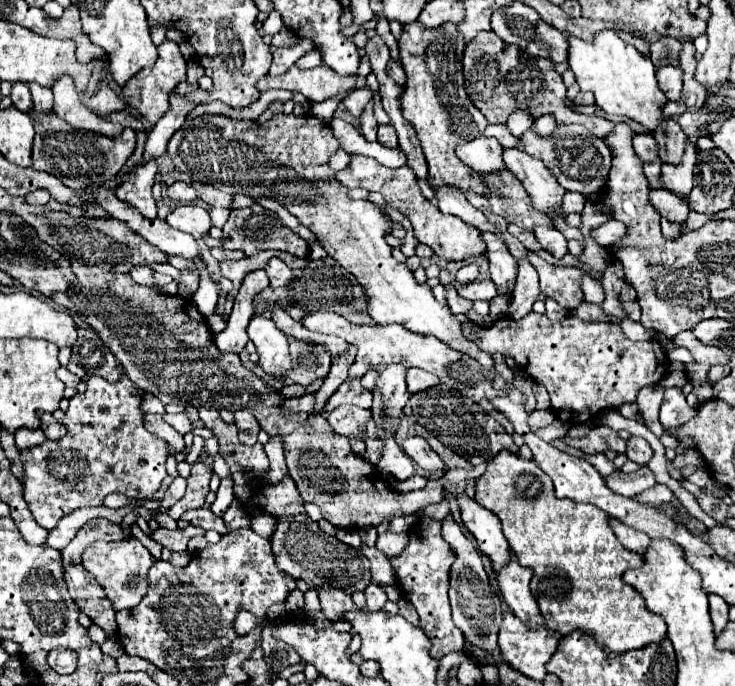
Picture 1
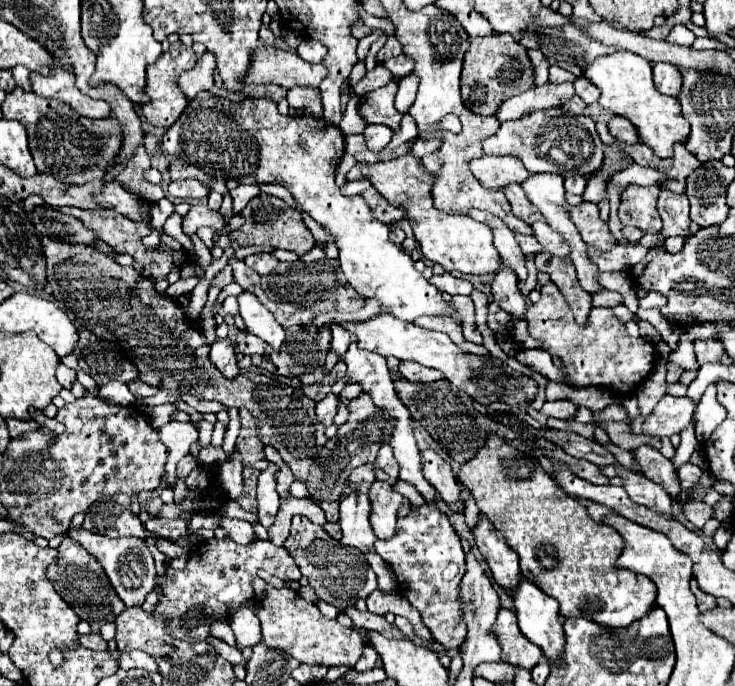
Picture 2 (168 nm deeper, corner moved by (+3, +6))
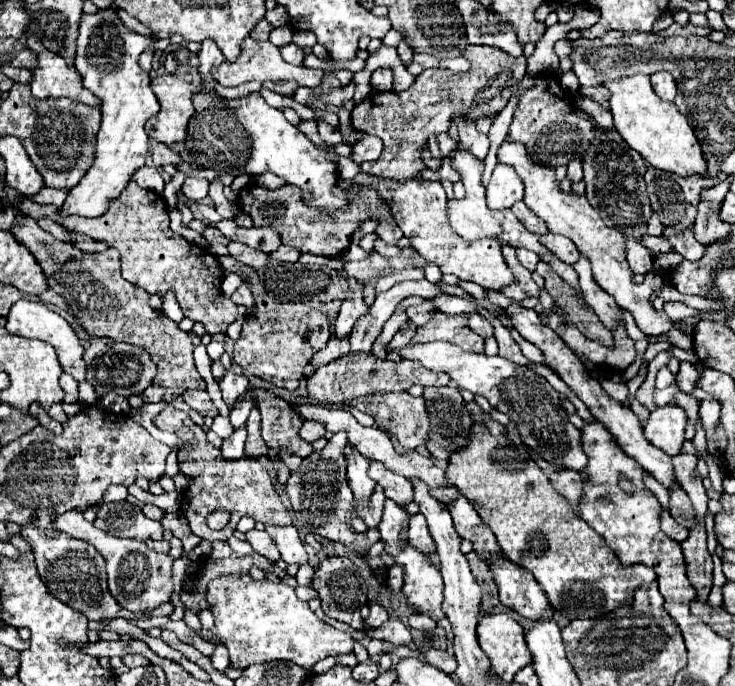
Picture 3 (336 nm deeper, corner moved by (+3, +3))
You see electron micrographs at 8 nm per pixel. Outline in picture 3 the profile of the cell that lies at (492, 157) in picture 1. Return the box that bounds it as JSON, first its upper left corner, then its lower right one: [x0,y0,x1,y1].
[487,163,523,209]

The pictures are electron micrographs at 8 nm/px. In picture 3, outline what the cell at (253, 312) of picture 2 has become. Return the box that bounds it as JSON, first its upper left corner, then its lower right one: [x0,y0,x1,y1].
[231,283,255,311]

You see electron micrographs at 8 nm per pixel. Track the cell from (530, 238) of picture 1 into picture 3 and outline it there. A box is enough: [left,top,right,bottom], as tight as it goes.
[517,249,539,271]

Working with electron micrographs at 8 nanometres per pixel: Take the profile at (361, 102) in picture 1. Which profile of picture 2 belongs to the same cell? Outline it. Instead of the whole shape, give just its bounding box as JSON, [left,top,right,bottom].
[353,64,393,96]

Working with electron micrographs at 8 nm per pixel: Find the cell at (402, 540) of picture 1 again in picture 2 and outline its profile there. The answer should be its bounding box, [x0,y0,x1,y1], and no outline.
[369,480,411,540]

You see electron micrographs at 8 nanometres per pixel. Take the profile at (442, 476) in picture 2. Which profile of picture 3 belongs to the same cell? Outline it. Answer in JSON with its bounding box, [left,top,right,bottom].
[449,493,501,559]

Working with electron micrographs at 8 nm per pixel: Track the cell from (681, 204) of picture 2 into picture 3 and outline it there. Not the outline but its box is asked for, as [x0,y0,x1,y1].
[663,227,703,261]

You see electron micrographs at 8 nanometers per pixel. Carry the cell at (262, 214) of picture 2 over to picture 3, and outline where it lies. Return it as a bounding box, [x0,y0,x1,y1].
[237,185,389,257]

